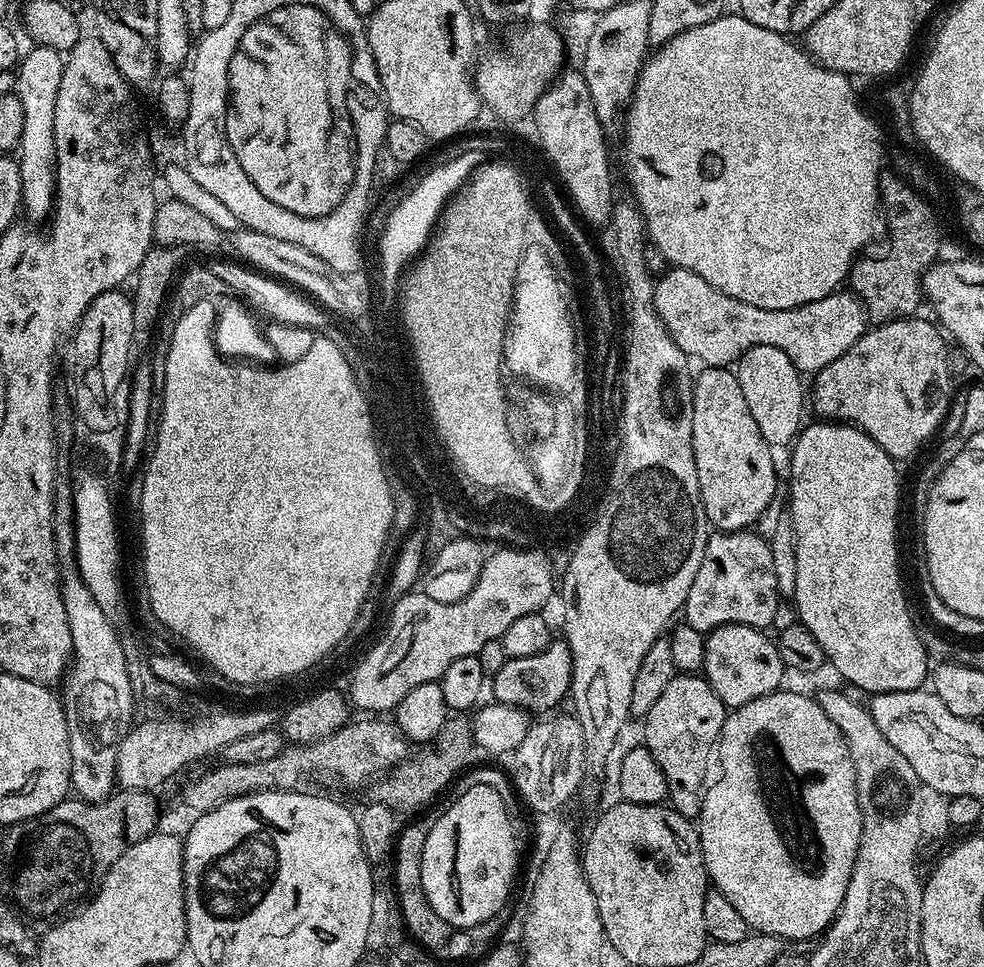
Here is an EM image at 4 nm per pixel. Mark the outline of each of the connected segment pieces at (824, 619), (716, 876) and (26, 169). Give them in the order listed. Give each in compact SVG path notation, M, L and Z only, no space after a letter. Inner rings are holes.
M815 422L809 426L801 427L799 435L796 436L794 443L791 445L792 451L792 497L788 500L787 511L792 518L792 529L796 535L796 557L798 558L797 584L794 595L794 607L799 623L806 626L806 630L810 630L810 634L814 634L814 638L818 638L818 646L822 646L824 655L829 665L836 667L836 672L844 680L849 680L856 688L861 688L867 694L875 694L878 692L914 692L921 687L920 684L929 679L930 676L930 659L924 652L923 643L920 641L919 634L916 632L915 622L913 620L913 609L908 607L905 599L901 599L900 587L896 581L896 567L902 563L902 560L894 560L894 550L890 550L890 546L874 546L874 446L878 446L878 442L874 442L874 438L870 438L860 428L855 428L852 424L841 424L839 422Z
M777 690L762 698L754 698L754 702L746 702L746 706L731 709L725 715L720 738L714 748L716 759L718 758L722 766L722 776L705 789L698 817L698 831L711 887L717 888L722 894L726 894L726 898L730 898L738 914L746 918L748 927L753 933L780 936L787 942L811 941L812 936L819 937L827 929L846 898L846 886L850 886L850 874L854 870L860 845L862 814L858 802L854 762L850 758L848 744L842 738L838 726L830 722L826 710L822 710L822 706L818 706L818 702L811 695L803 696L800 692L784 691Z
M32 46L23 53L14 72L14 95L22 102L22 134L18 159L22 174L23 215L32 220L49 219L56 198L56 143L54 142L54 102L58 102L58 85L62 82L64 56L52 48Z

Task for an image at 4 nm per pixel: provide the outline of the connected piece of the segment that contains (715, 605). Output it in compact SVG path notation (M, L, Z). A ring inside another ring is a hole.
M755 530L743 532L713 531L702 554L702 566L694 574L690 594L682 609L683 623L705 634L718 626L741 624L761 630L767 629L774 618L774 610L782 603L776 589L774 558L770 558L768 540Z

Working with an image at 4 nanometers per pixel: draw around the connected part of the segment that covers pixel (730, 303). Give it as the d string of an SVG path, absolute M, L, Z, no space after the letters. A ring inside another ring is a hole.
M685 268L667 269L664 277L656 280L656 289L652 299L652 307L656 309L657 320L667 320L664 331L684 351L685 357L697 356L701 365L710 368L722 368L737 363L744 352L756 346L774 346L782 350L790 358L801 374L821 372L834 358L842 358L858 338L862 338L870 327L868 312L864 309L864 301L848 290L837 290L826 298L818 298L818 302L803 304L790 310L762 310L758 306L750 306L746 302L738 302L738 298L730 298L730 294L722 294L722 290L714 290L706 282L706 278L698 278Z

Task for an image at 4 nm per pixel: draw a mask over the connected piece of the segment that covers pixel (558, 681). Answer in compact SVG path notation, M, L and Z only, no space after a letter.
M564 638L553 639L546 650L542 650L538 654L530 654L529 656L514 656L508 658L496 676L491 677L490 692L493 692L495 703L506 704L510 708L522 708L529 714L535 712L544 712L540 714L548 714L553 711L555 704L565 702L569 695L571 686L572 660L571 651Z

